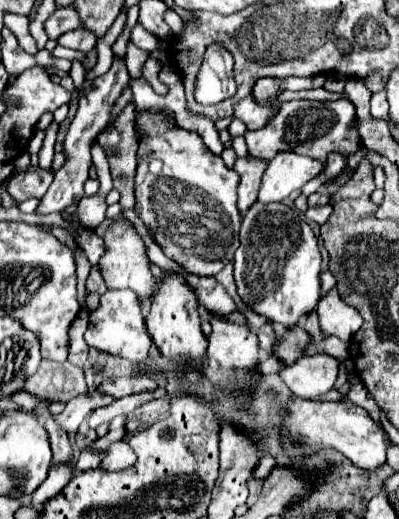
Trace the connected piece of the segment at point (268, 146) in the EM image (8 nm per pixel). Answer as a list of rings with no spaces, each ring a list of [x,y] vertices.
[[[294,99],[286,101],[280,107],[280,113],[276,119],[272,119],[264,129],[258,131],[246,131],[246,143],[248,151],[254,157],[272,159],[280,151],[294,151],[300,155],[316,157],[322,163],[326,163],[326,157],[330,151],[340,151],[344,155],[350,155],[360,149],[360,133],[358,129],[350,129],[350,123],[354,121],[356,111],[354,105],[348,99],[338,101],[306,101],[306,99]]]

